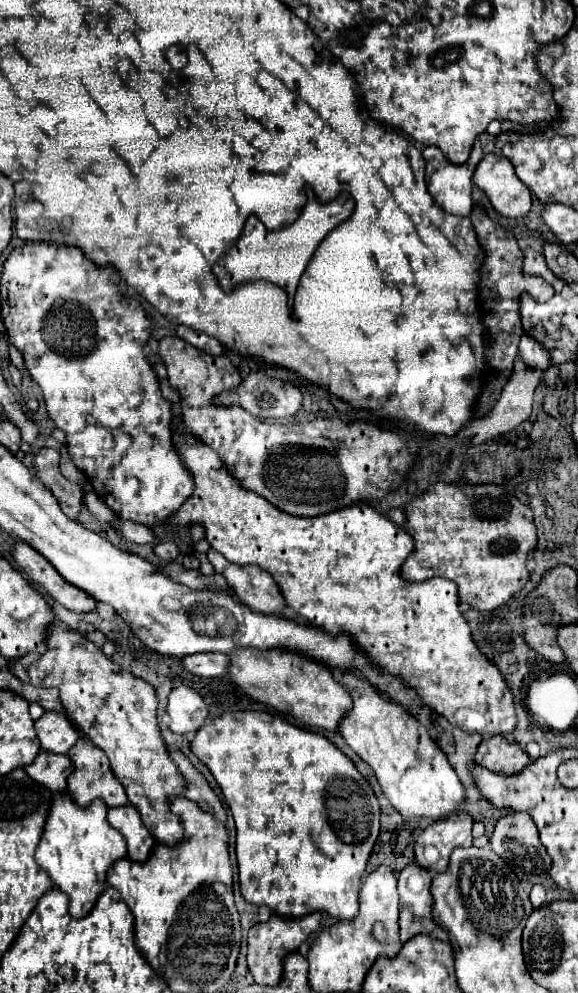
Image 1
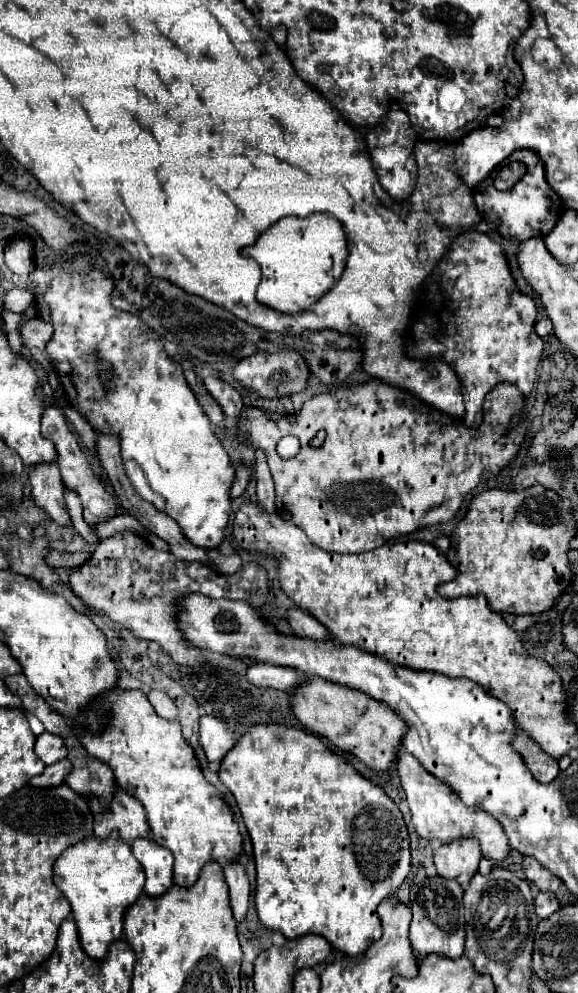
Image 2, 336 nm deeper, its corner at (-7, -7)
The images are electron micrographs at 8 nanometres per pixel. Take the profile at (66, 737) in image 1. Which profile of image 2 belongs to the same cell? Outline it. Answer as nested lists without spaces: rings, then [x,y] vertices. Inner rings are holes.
[[[42,733],[36,739],[36,755],[46,763],[52,765],[56,761],[66,759],[66,745],[62,741],[62,737],[52,735],[52,733]]]

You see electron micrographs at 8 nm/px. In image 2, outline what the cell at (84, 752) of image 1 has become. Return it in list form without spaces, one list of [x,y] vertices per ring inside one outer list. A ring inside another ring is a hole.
[[[116,787],[114,799],[110,803],[110,819],[102,807],[102,819],[94,821],[94,835],[100,839],[106,839],[112,829],[118,829],[122,841],[126,843],[132,843],[136,837],[150,837],[144,807],[136,797],[126,797],[126,791],[120,787]]]

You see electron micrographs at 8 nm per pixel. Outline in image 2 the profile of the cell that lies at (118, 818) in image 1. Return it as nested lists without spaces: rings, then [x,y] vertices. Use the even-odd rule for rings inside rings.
[[[136,839],[132,843],[132,853],[146,873],[144,891],[150,897],[162,895],[172,885],[172,853],[152,839]]]

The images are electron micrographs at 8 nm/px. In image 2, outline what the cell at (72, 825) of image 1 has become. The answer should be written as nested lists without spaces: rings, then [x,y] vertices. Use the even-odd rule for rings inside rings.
[[[112,833],[104,841],[90,837],[66,849],[54,863],[54,885],[72,905],[72,917],[84,951],[92,959],[102,959],[108,945],[114,939],[122,939],[124,911],[142,893],[144,869],[132,857],[130,845],[120,841],[118,833]]]

